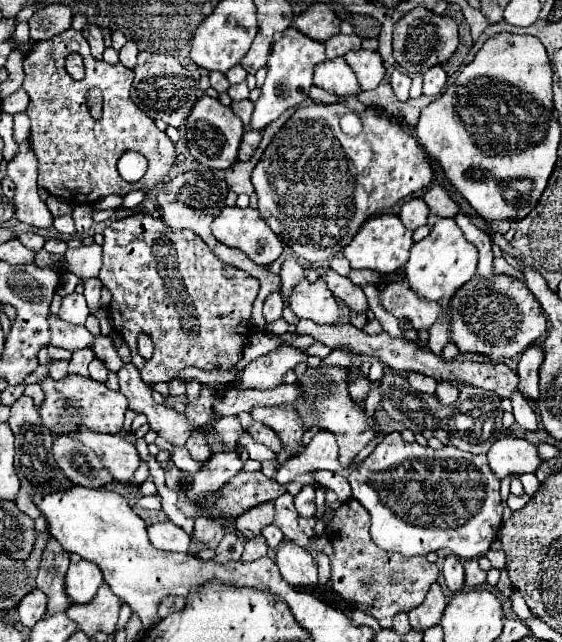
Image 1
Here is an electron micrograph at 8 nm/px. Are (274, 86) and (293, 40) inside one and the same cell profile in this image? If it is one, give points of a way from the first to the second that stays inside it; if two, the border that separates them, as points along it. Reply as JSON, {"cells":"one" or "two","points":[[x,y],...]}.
{"cells":"one","points":[[287,64]]}

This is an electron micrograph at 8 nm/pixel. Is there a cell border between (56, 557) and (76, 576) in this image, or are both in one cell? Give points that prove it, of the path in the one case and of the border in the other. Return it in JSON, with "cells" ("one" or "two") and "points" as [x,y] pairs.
{"cells":"two","points":[[70,563],[69,570],[66,572],[65,575],[65,585],[67,595],[69,595],[69,597],[74,601],[74,604]]}

